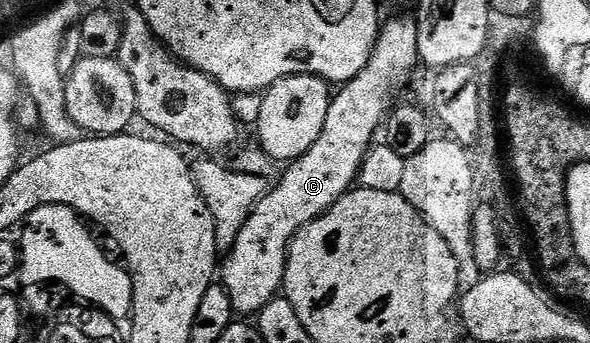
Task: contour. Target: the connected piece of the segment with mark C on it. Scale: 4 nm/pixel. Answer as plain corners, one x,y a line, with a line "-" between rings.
412,17
409,18
393,18
389,23
380,27
377,35
377,43
373,49
373,55
371,60
367,64
367,68
363,68
363,72
359,72
359,76
355,76
350,82
344,83
340,87
341,90
332,95
329,99
329,107
327,108
327,124
323,124
323,132
319,132
319,140
315,140
315,144
311,144
311,148
303,157
298,159
296,162
290,165
289,170
286,171
280,179
275,182
275,185
268,191
264,197
257,202
257,206
254,207
249,219
245,222
242,227
238,238
231,249
228,251
229,254
224,255
223,265
219,270
219,278
223,283
225,290
231,296
231,302
233,304
234,311
241,316
249,316
245,314
253,314
253,316
260,315
261,309
268,304
273,298
278,297
279,291
282,289
285,280
285,262
289,259
289,243
293,241
293,237
304,228
307,224
311,224
311,220
315,220
319,216
323,216
330,208
344,196
349,193
350,190
354,189
355,183
358,181
361,173
361,166
364,164
365,158
368,156
371,149
373,149
375,143
373,137
375,136
376,129
383,125
388,119
391,111
398,105
399,99
397,97
401,94
401,89
408,84
413,78
413,73
416,72
417,66
419,67
419,48
417,47
417,23

